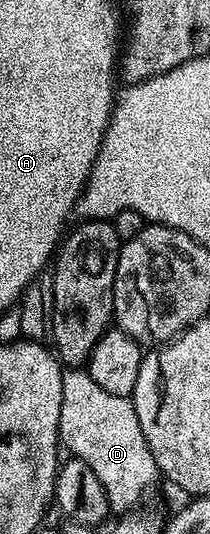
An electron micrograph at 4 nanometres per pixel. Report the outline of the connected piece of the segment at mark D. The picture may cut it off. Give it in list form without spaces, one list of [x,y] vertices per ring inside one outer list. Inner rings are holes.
[[[67,368],[63,372],[63,383],[61,384],[61,420],[59,421],[59,440],[64,447],[71,449],[70,453],[76,458],[80,458],[85,464],[89,464],[89,468],[93,468],[97,480],[101,480],[101,488],[105,488],[105,496],[109,500],[112,511],[116,515],[122,516],[128,512],[134,511],[140,505],[139,501],[143,498],[143,493],[154,484],[155,478],[160,477],[157,464],[153,460],[153,452],[149,452],[149,444],[145,444],[145,432],[141,432],[141,420],[137,420],[137,412],[135,411],[135,403],[131,398],[122,398],[121,396],[113,396],[113,392],[105,392],[105,388],[101,388],[96,384],[90,376],[87,375],[86,369],[83,368]]]

